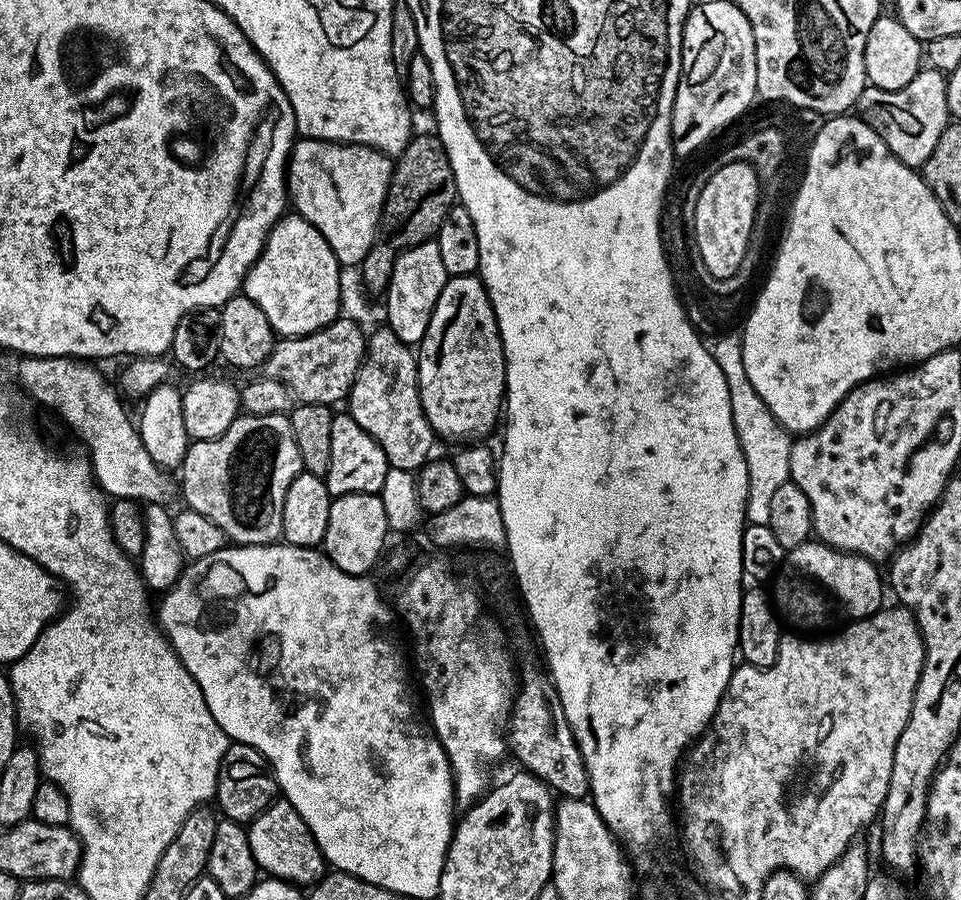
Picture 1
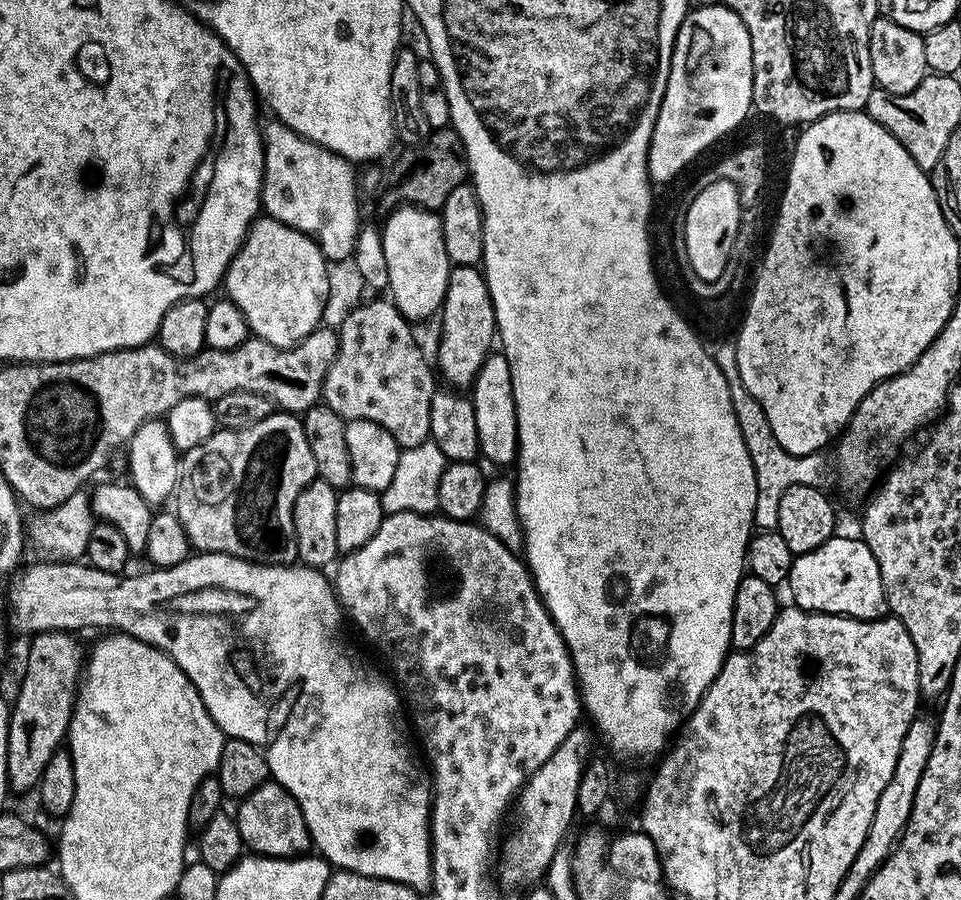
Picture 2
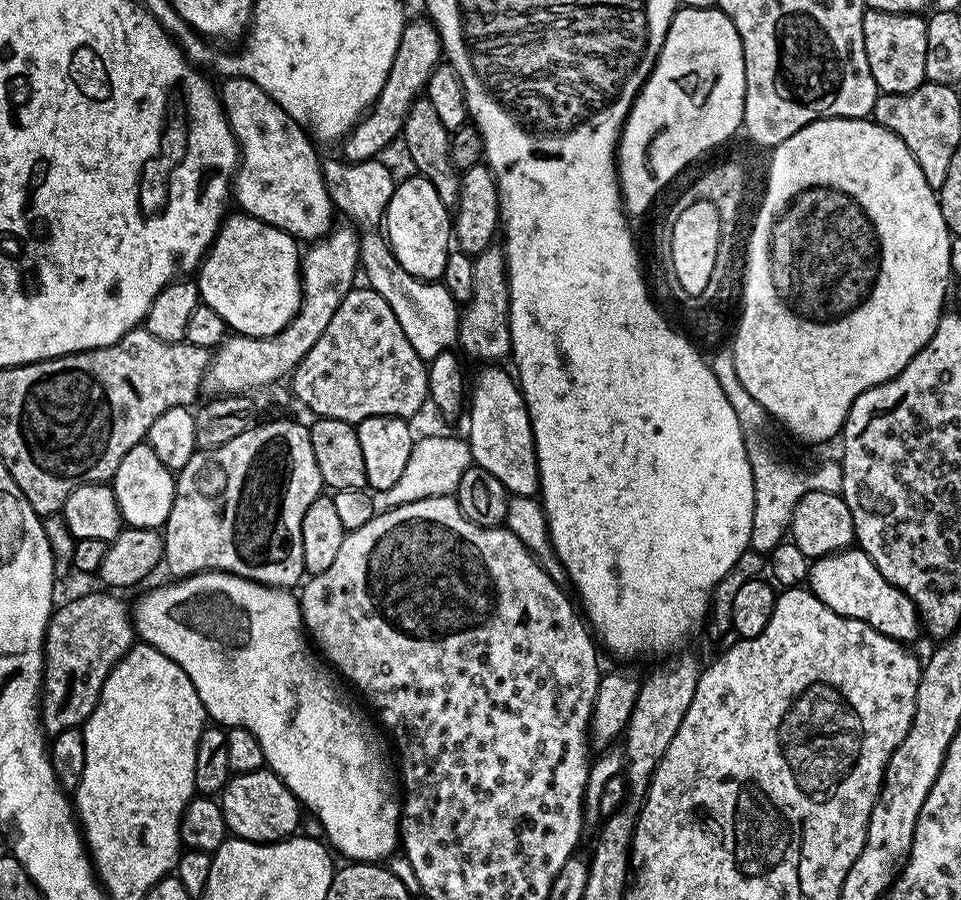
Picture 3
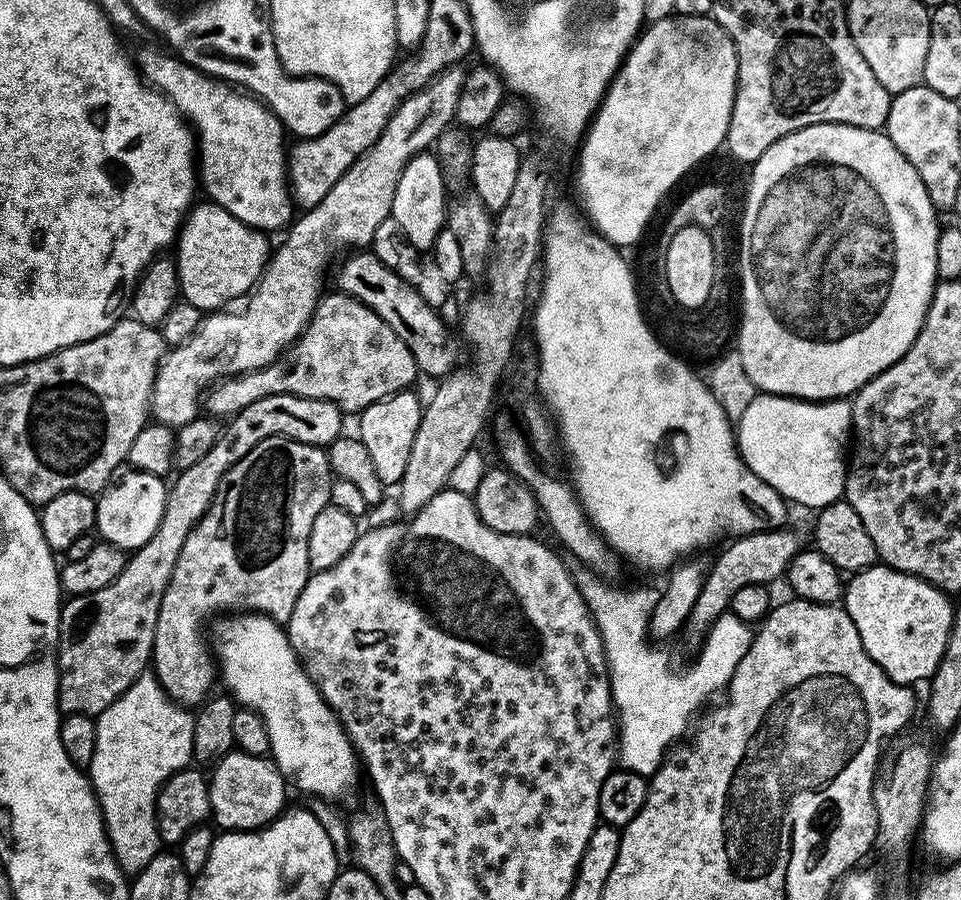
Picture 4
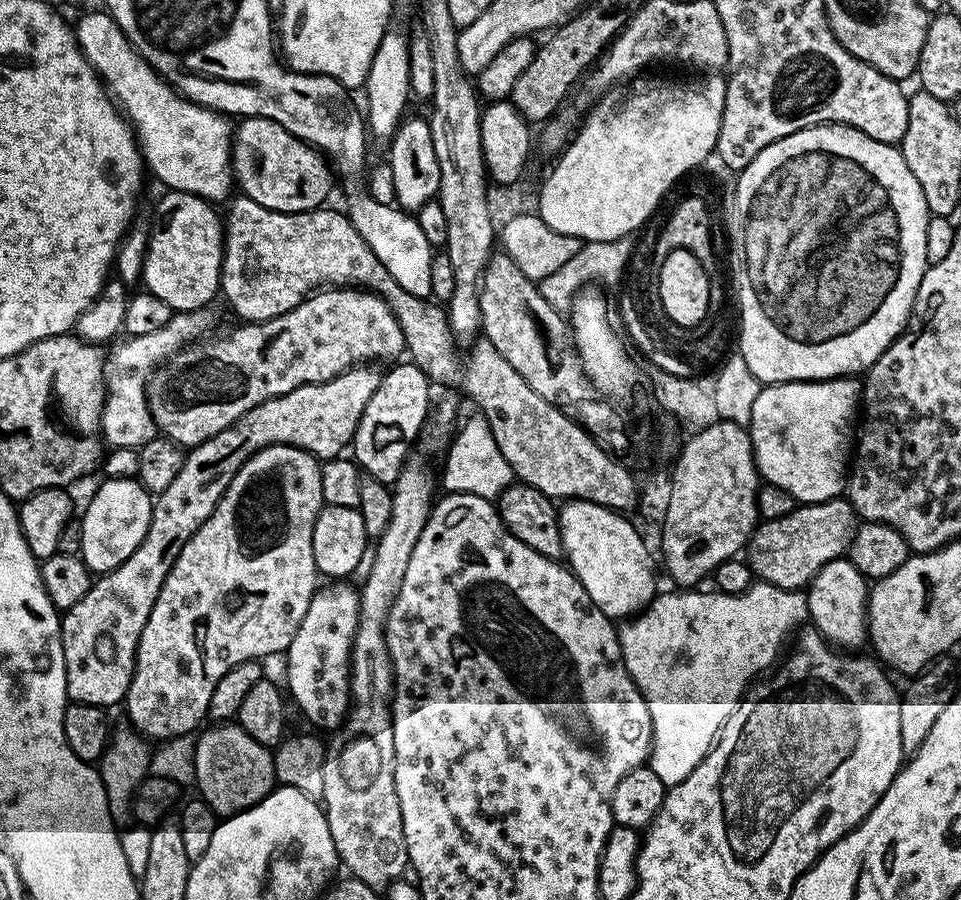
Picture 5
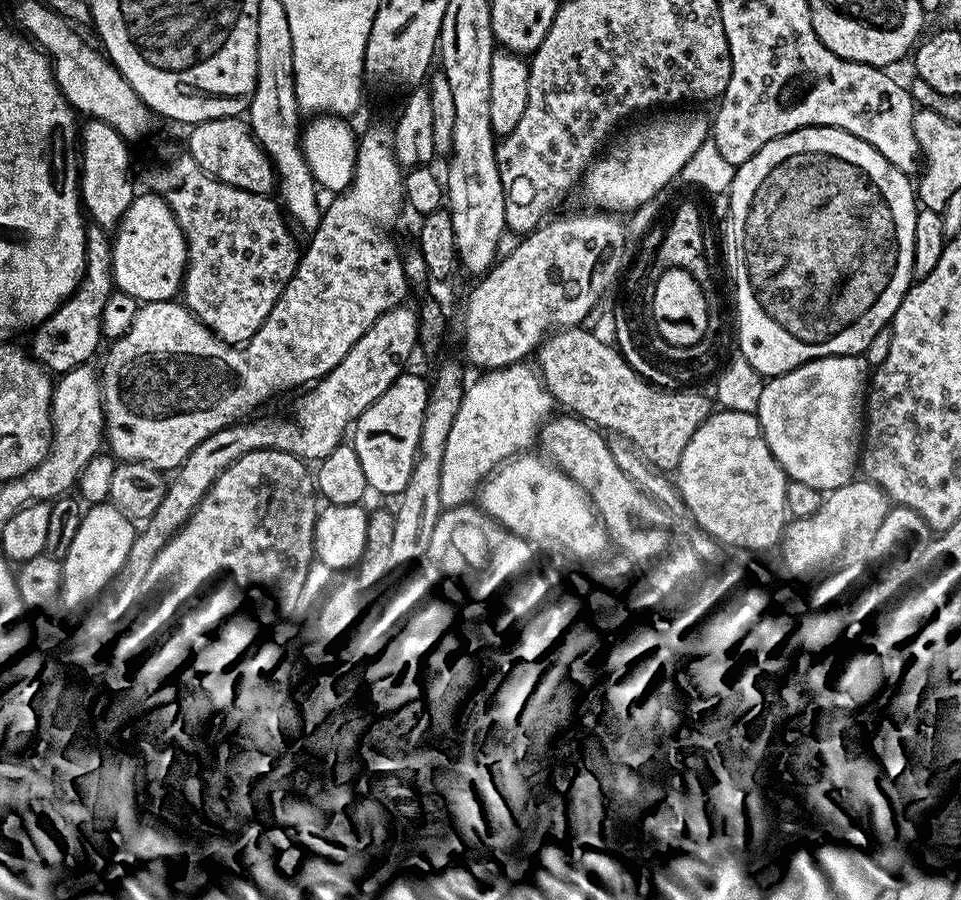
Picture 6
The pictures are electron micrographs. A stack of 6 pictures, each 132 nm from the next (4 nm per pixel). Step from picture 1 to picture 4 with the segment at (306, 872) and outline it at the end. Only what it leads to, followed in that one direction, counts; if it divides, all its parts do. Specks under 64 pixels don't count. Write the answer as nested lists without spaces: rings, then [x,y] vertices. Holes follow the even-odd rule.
[[[233,750],[223,756],[211,769],[208,776],[210,790],[211,819],[217,820],[221,829],[229,832],[254,832],[264,828],[285,811],[285,777],[268,756],[255,756]]]

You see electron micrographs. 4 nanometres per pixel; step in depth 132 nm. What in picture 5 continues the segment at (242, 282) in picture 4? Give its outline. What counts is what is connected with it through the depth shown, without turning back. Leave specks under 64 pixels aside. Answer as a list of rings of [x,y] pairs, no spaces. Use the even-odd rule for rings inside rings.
[[[189,192],[163,193],[165,196],[156,204],[156,213],[152,216],[152,228],[148,232],[148,249],[146,250],[146,262],[144,263],[143,287],[152,292],[166,306],[172,308],[173,313],[193,313],[209,306],[215,296],[220,292],[220,271],[222,270],[222,258],[224,257],[224,226],[221,217],[216,217],[216,212],[209,201]]]

